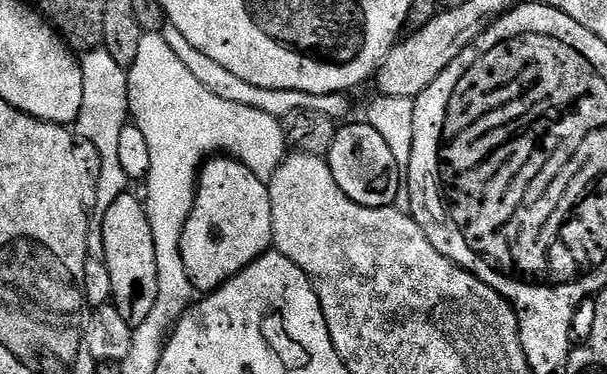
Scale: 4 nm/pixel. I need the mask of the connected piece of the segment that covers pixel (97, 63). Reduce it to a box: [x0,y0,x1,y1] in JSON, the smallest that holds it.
[74,49,130,215]

